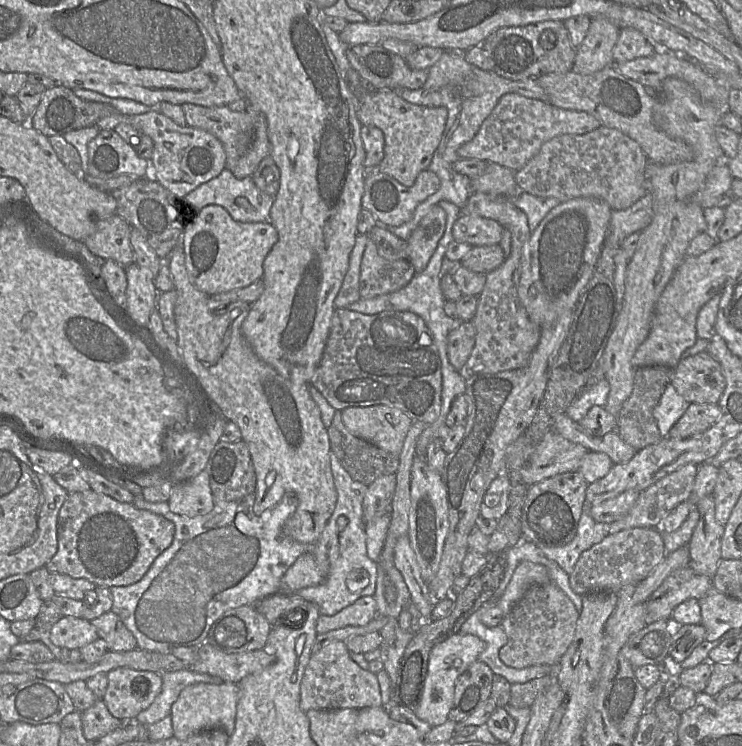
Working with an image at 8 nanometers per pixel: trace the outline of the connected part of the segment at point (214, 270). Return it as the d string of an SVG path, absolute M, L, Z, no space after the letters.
M207 205L198 211L195 209L192 216L187 219L188 225L183 231L183 248L185 265L191 283L196 289L208 295L227 292L233 289L244 288L263 277L263 263L278 241L277 229L265 222L238 222L228 211L220 205Z

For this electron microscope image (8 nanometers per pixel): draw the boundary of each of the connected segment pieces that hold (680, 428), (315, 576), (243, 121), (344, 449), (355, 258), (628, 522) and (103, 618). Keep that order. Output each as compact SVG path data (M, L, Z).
M690 403L685 413L672 426L668 437L686 439L702 433L711 427L720 417L717 404Z
M304 553L296 559L292 566L283 575L281 580L282 592L278 593L294 594L300 589L316 586L326 579L328 570L329 569L327 569L326 572L321 571L315 557L311 553Z
M185 103L181 107L188 126L207 131L222 143L226 153L226 168L230 171L233 170L240 157L248 150L254 136L254 124L250 113L248 111L232 111L227 105L205 107Z
M336 410L328 428L330 448L350 477L366 486L378 477L396 474L399 457L351 434Z
M357 234L355 245L350 254L348 270L334 300L334 307L336 309L347 308L350 304L360 299L360 265L368 239L368 234Z
M689 463L668 474L656 483L640 492L630 511L622 518L610 524L609 534L615 534L631 528L660 529L664 518L680 503L691 500L693 485L699 465Z
M110 610L90 622L96 628L99 638L107 643L108 650L120 652L138 648L134 635L113 611Z

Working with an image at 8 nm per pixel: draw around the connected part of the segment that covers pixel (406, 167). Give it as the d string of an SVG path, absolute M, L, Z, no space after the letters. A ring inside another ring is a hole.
M369 88L366 93L361 94L357 117L362 125L375 126L384 134L384 157L376 170L410 187L414 184L418 174L426 170L432 161L445 129L448 110L445 107L425 107L407 102L400 96L398 89Z

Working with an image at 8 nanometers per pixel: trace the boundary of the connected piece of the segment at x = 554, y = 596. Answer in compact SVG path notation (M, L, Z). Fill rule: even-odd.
M553 582L531 586L500 624L507 635L507 643L499 651L501 661L516 669L541 664L557 666L574 639L579 616L580 613L573 602Z

